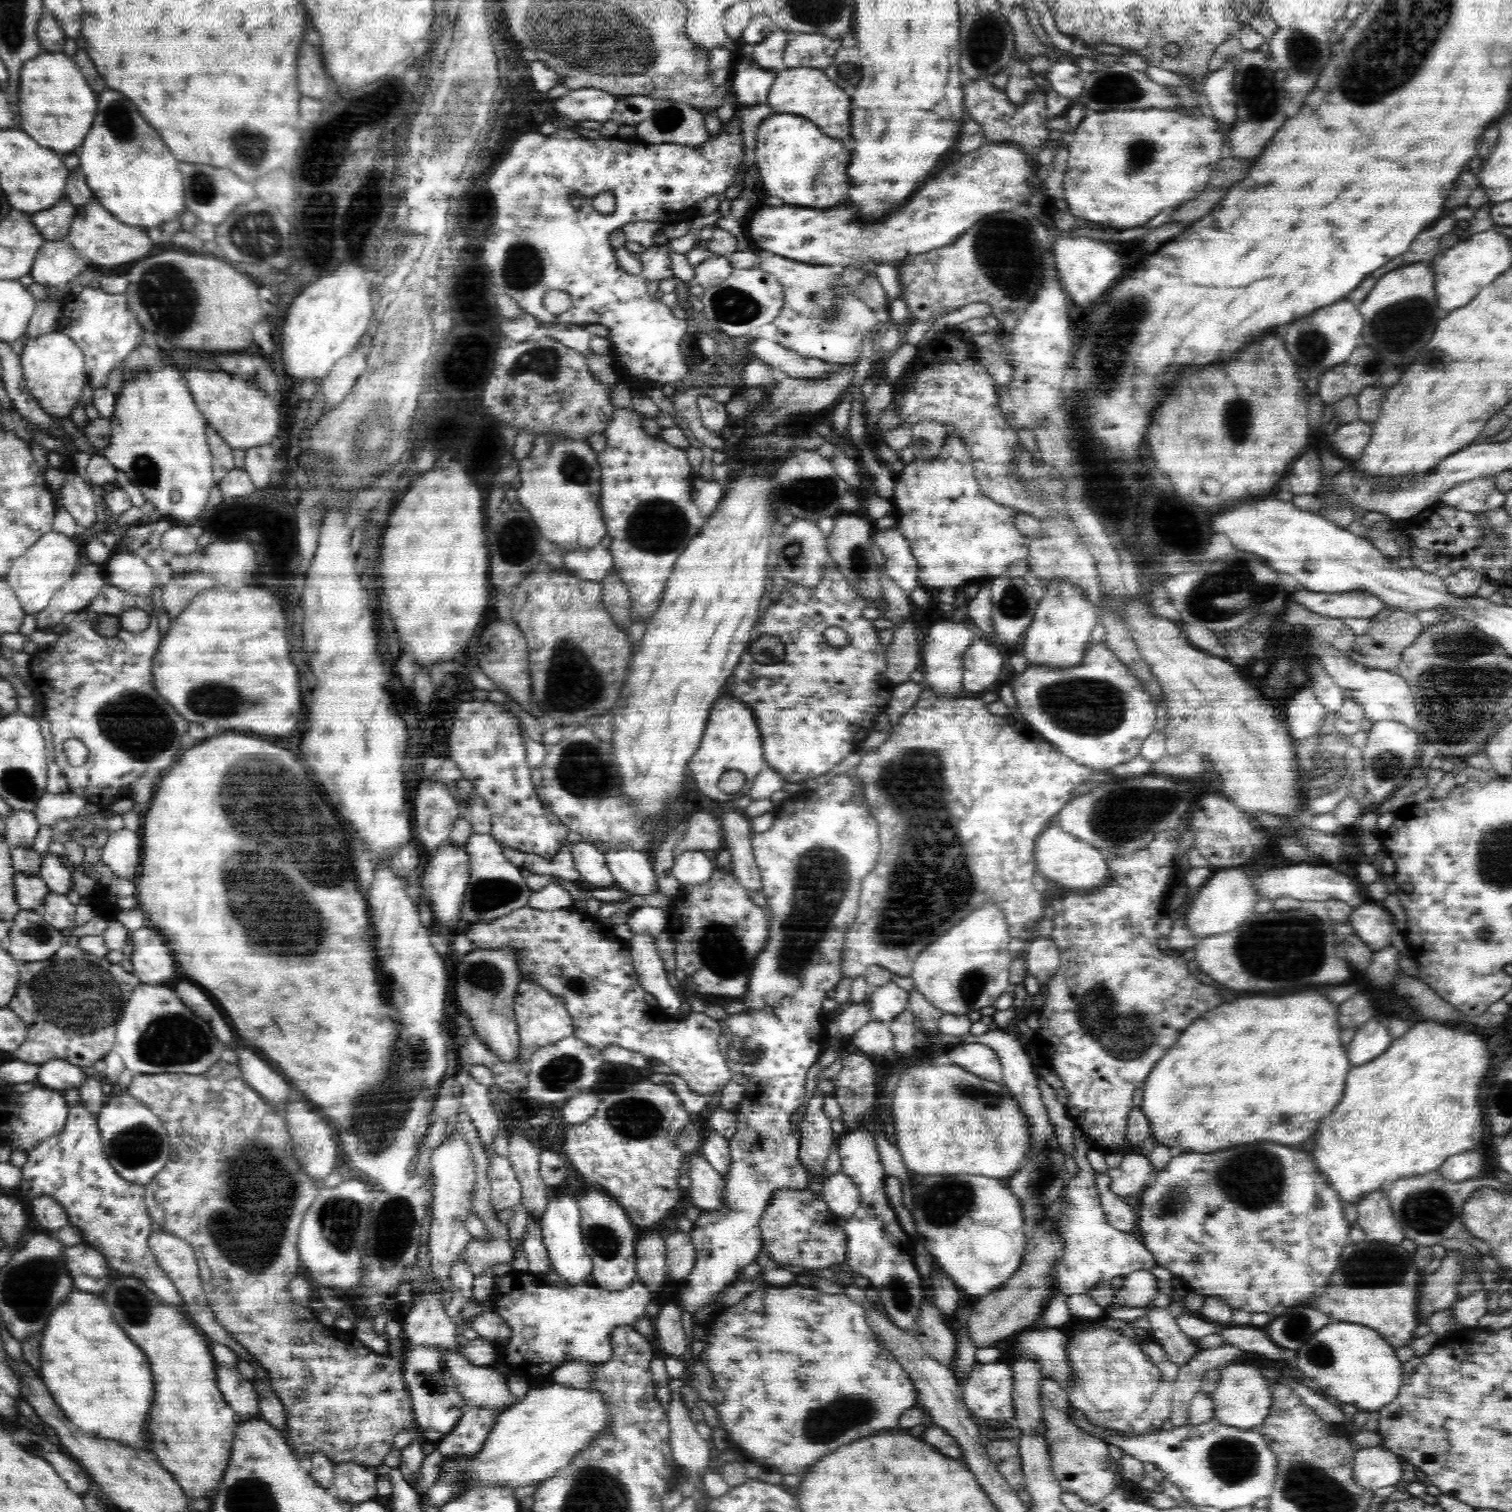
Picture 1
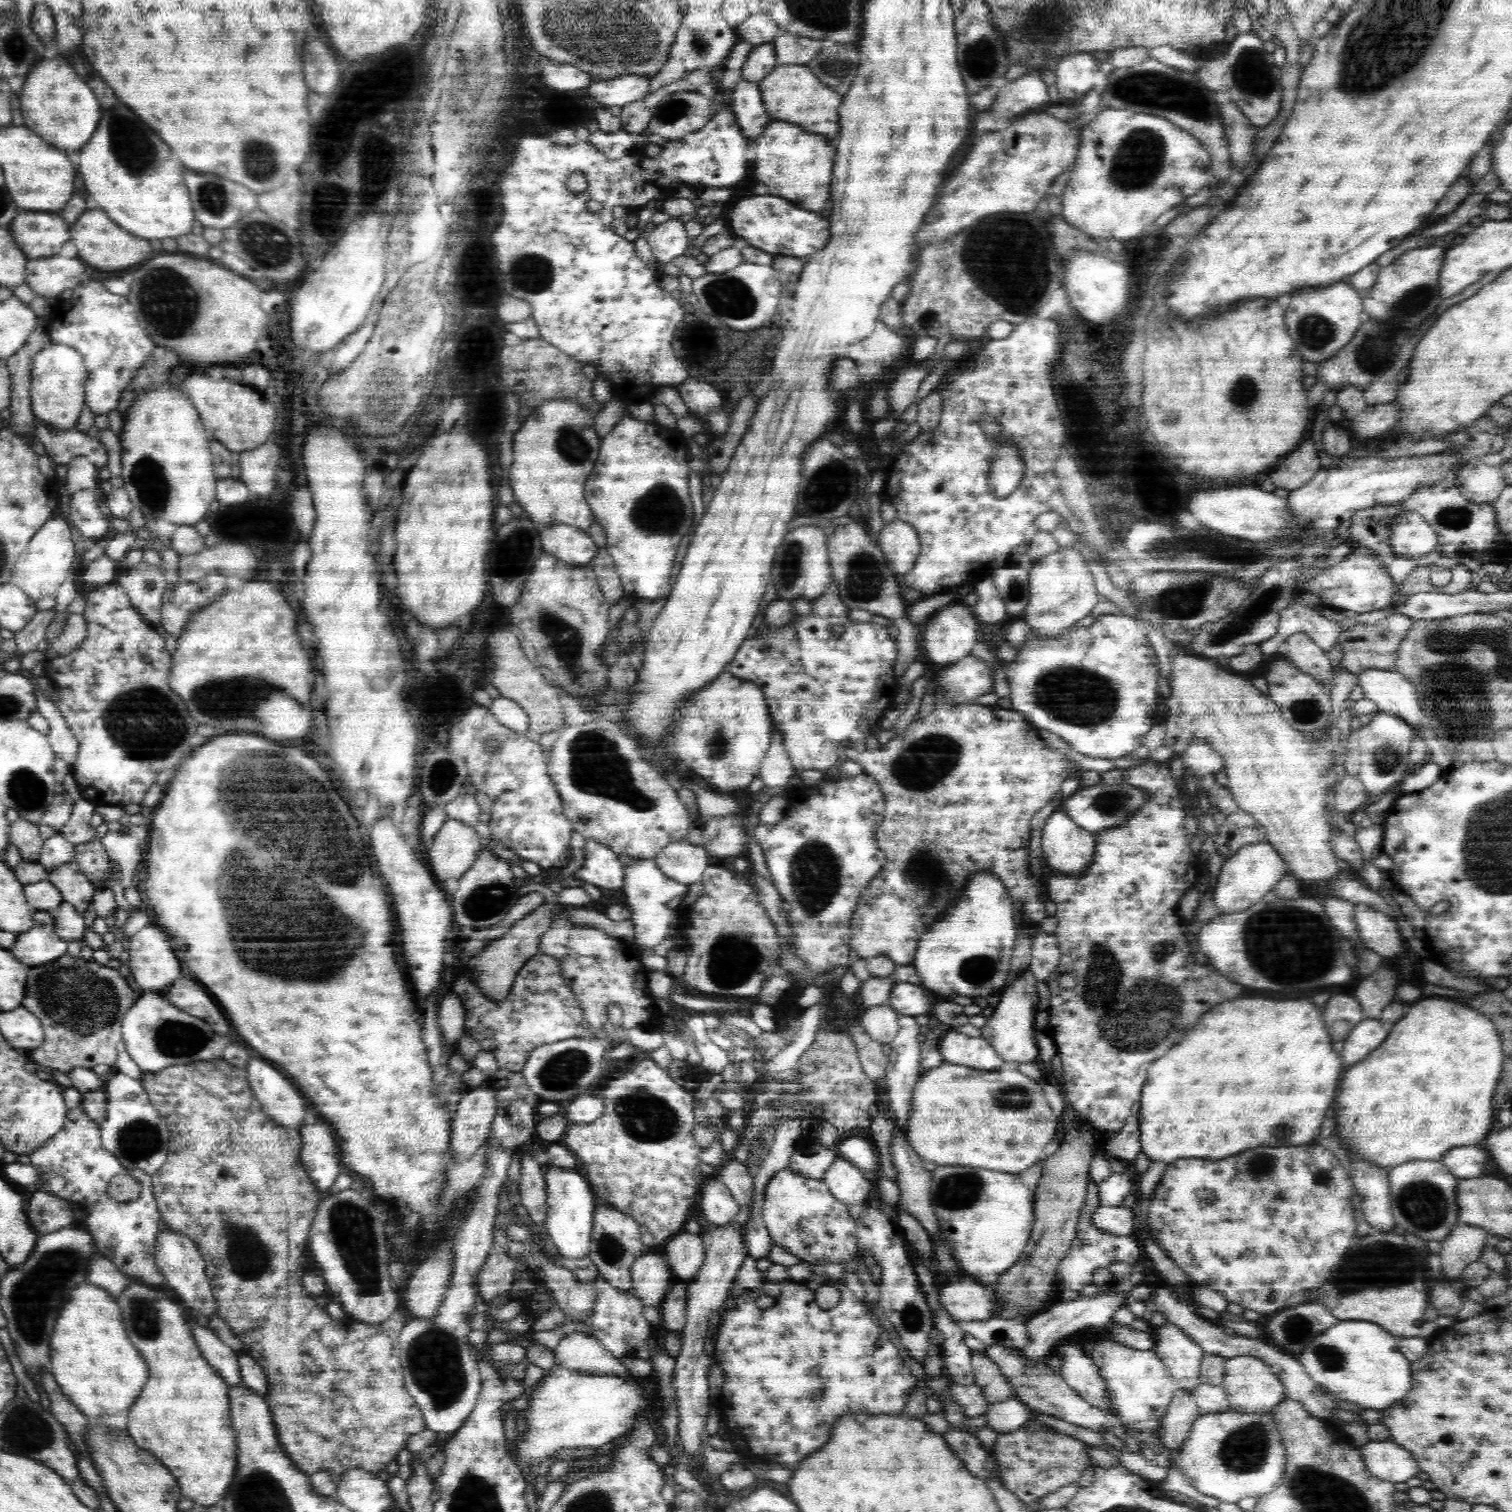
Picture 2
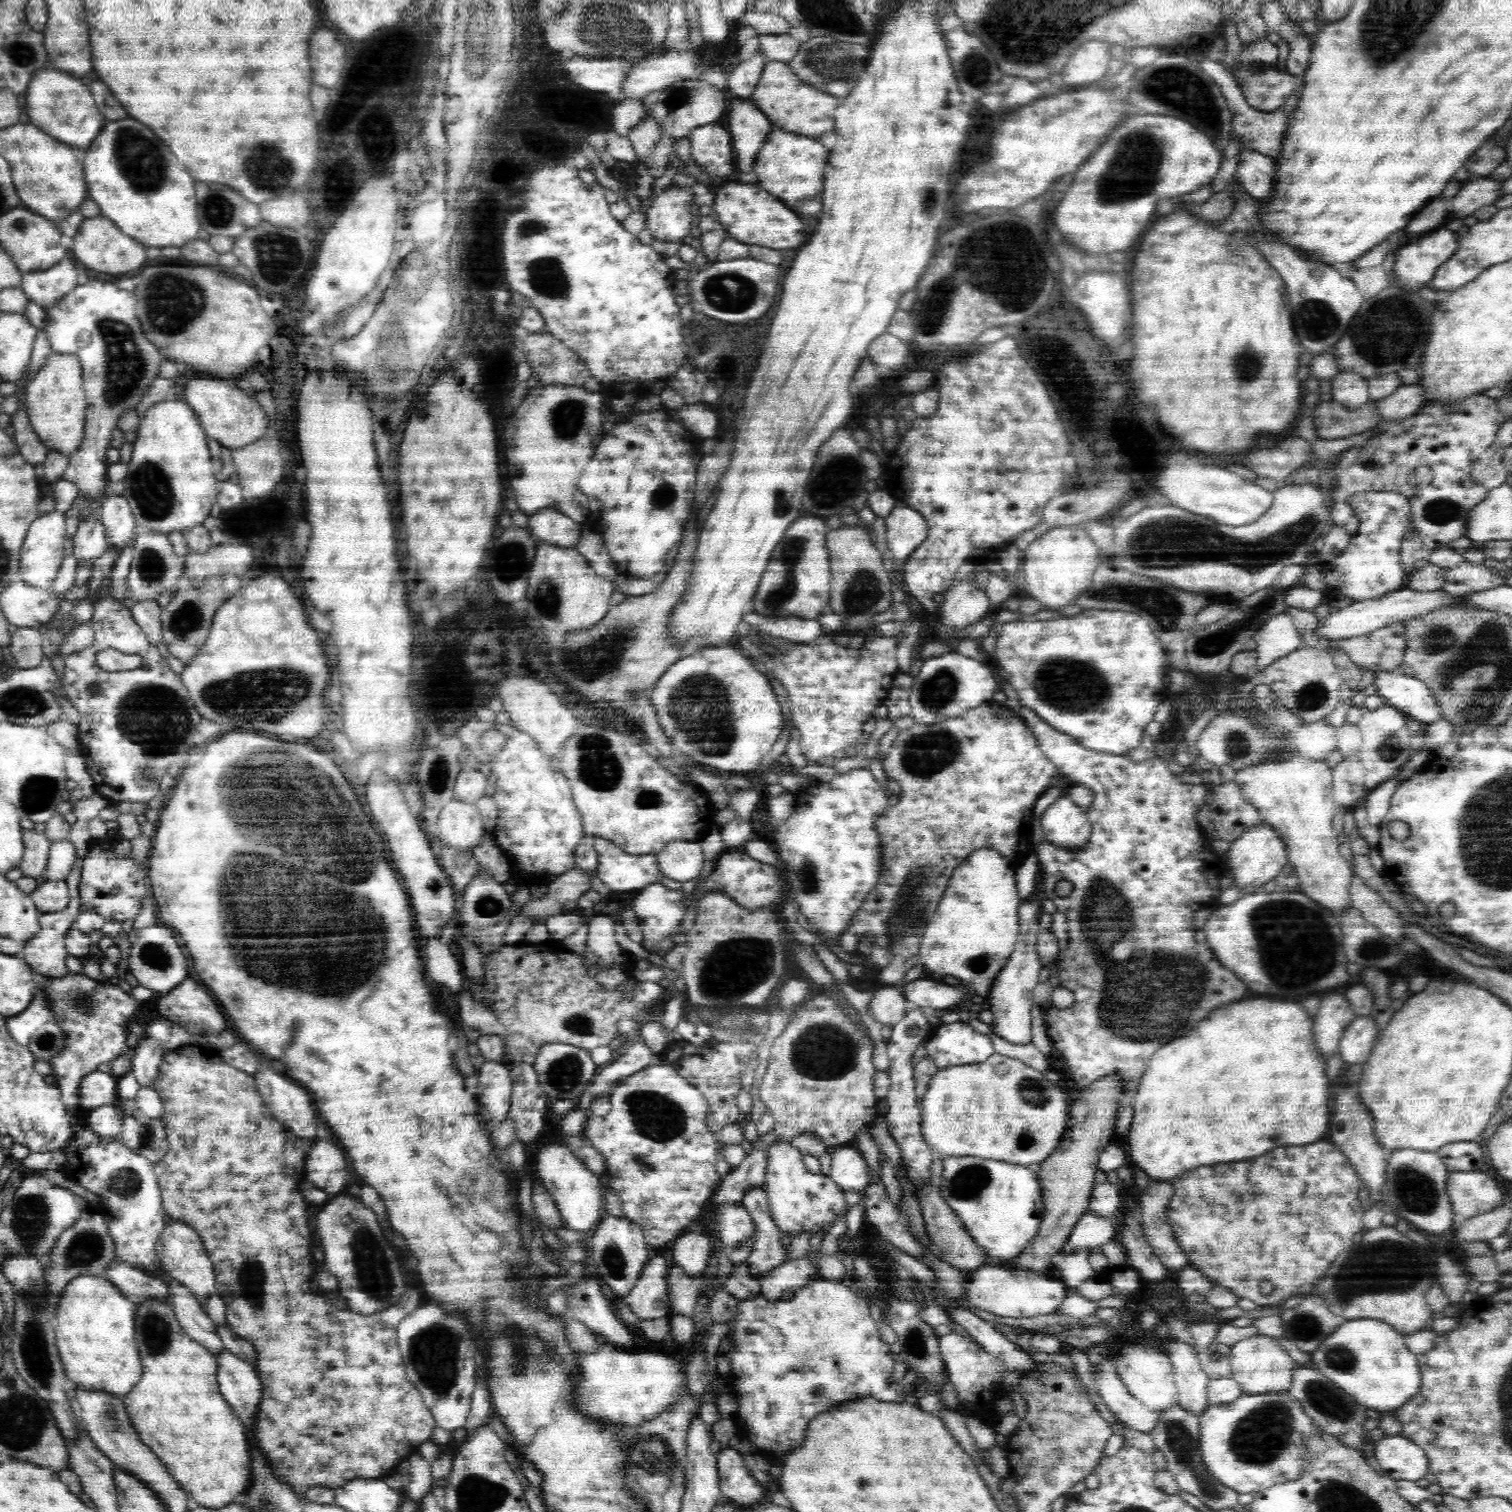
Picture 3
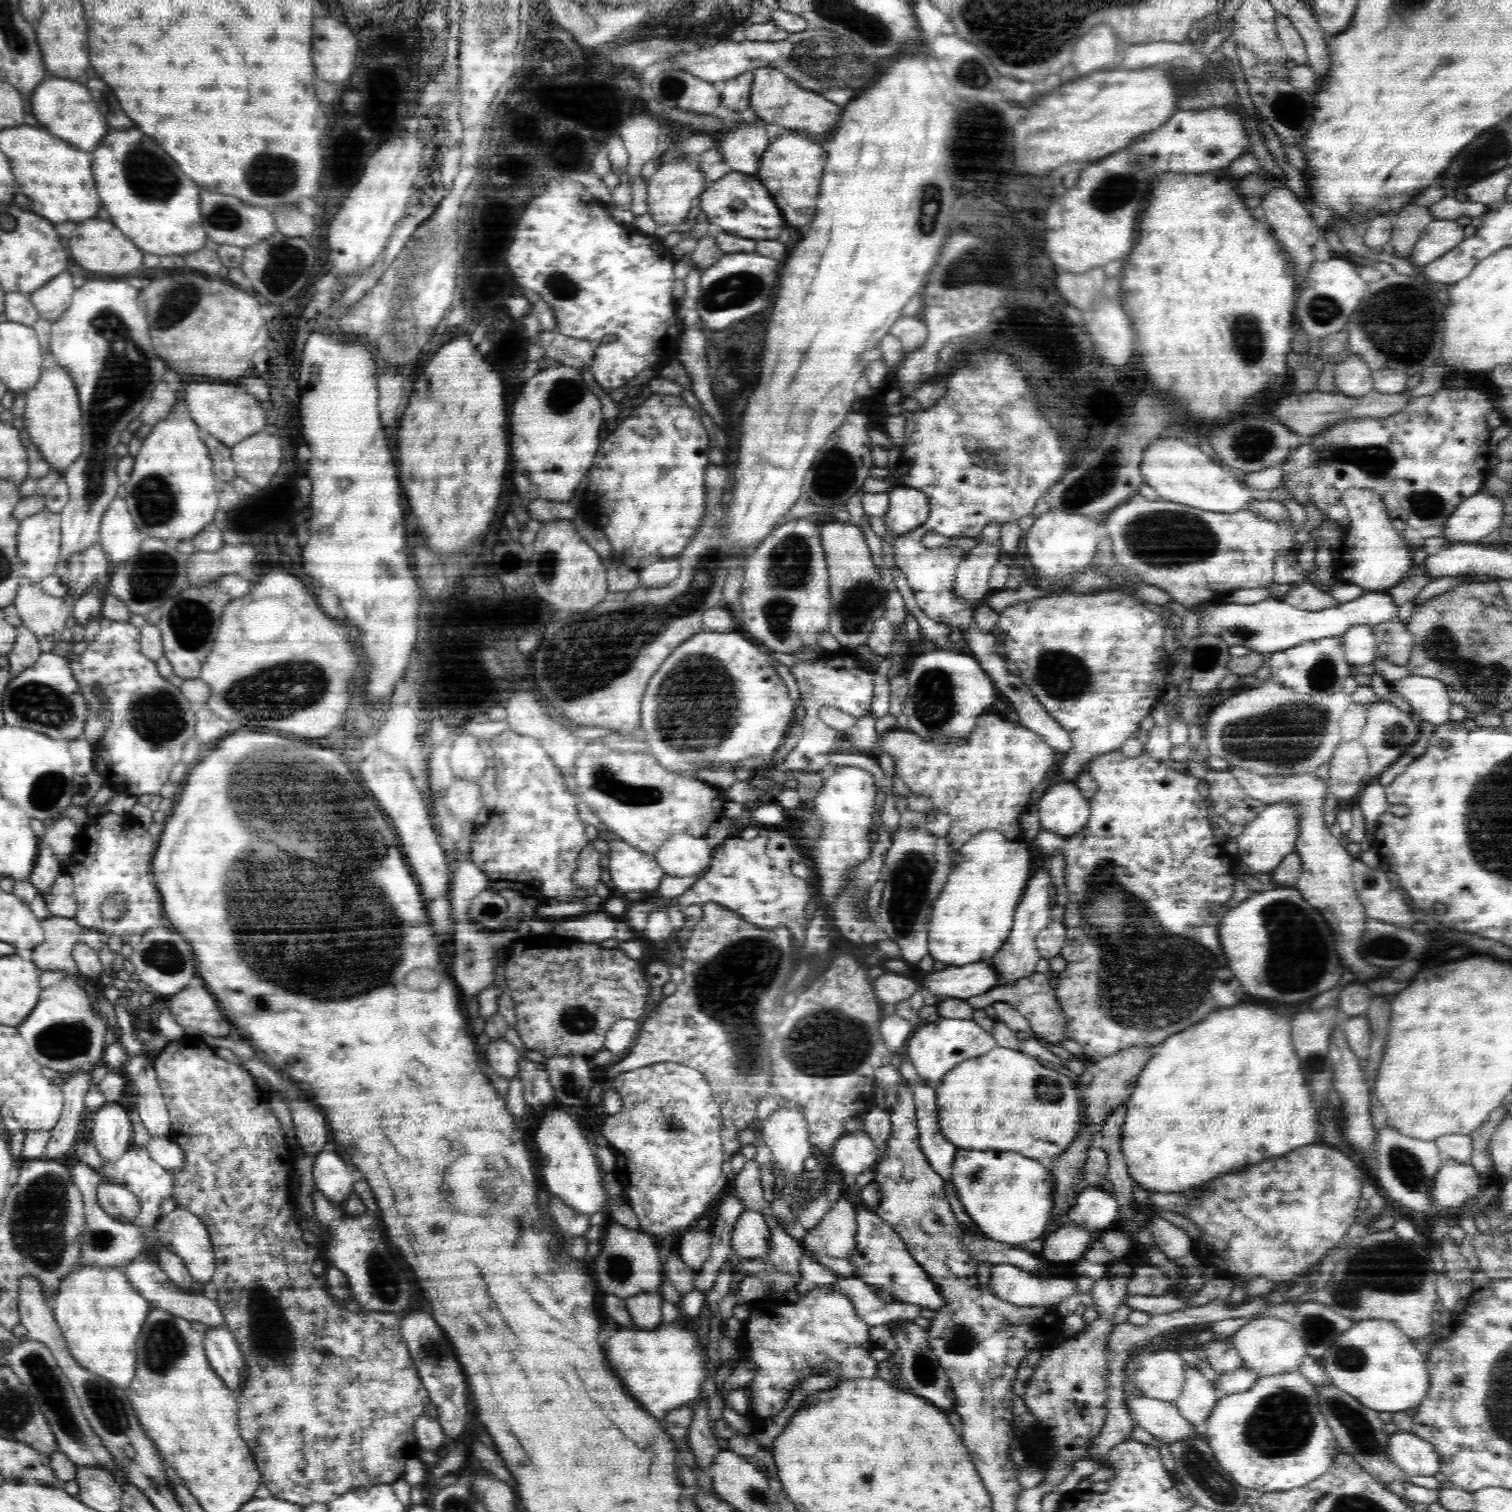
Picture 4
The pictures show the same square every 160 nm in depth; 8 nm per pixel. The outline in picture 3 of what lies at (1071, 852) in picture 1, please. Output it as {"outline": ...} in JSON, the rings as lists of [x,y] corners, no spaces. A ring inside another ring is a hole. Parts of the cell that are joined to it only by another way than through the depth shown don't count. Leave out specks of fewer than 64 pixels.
{"outline":[[[1067,794],[1056,800],[1042,816],[1042,828],[1046,832],[1045,840],[1062,848],[1084,848],[1092,832],[1092,825],[1086,808],[1080,808]]]}

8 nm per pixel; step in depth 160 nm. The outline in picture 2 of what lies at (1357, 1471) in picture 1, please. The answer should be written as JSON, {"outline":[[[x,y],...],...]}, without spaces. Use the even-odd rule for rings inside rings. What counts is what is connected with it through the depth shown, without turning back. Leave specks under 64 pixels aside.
{"outline":[[[1389,1439],[1368,1441],[1360,1449],[1366,1471],[1382,1481],[1407,1482],[1420,1472],[1412,1453]]]}

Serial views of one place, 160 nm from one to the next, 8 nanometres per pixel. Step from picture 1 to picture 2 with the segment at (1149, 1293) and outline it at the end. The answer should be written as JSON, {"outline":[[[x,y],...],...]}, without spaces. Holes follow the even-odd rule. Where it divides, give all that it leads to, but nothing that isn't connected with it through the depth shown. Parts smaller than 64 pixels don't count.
{"outline":[[[1106,1291],[1094,1297],[1072,1298],[1068,1302],[1058,1301],[1048,1310],[1038,1312],[1034,1317],[1025,1321],[1028,1327],[1031,1341],[1021,1348],[1023,1356],[1034,1364],[1034,1362],[1047,1362],[1056,1344],[1060,1343],[1067,1335],[1086,1327],[1102,1327],[1110,1323],[1114,1314],[1124,1306],[1124,1300],[1128,1296],[1128,1291]]]}

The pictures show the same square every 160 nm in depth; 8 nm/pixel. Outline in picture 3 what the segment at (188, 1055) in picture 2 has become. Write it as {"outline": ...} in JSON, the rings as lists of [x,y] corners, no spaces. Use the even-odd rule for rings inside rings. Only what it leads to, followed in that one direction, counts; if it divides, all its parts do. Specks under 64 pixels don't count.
{"outline":[[[162,1017],[153,1019],[150,1024],[144,1026],[143,1036],[134,1048],[134,1055],[132,1056],[132,1073],[140,1086],[153,1086],[154,1079],[160,1072],[160,1066],[167,1055],[172,1055],[178,1048],[182,1046],[190,1046],[190,1044],[198,1044],[205,1048],[228,1048],[232,1044],[236,1044],[238,1038],[234,1034],[222,1032],[222,1034],[212,1034],[212,1036],[193,1036],[187,1028],[164,1020]]]}

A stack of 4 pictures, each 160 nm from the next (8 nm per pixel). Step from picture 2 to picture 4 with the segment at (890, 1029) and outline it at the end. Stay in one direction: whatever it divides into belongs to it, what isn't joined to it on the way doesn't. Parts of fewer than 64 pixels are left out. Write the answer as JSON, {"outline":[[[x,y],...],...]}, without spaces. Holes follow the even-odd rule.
{"outline":[[[889,970],[872,980],[872,983],[877,1000],[882,1004],[892,1005],[898,1005],[909,1000],[920,987],[914,979]]]}

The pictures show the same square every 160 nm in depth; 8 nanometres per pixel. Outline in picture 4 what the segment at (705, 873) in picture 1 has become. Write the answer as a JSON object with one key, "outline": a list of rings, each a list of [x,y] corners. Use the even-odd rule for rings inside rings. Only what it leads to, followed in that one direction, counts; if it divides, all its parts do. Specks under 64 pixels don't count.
{"outline":[[[676,833],[654,855],[666,875],[690,876],[705,872],[713,854],[714,849],[710,849],[704,836]]]}

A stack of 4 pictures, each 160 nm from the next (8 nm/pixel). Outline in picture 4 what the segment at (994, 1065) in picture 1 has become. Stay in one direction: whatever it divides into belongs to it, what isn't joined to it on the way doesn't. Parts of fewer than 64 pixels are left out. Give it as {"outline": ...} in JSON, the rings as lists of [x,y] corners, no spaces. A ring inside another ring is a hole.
{"outline":[[[941,1017],[934,1023],[924,1022],[908,1041],[908,1060],[913,1063],[920,1079],[934,1090],[940,1088],[944,1075],[958,1064],[979,1058],[997,1045],[990,1032],[971,1020],[952,1020]]]}

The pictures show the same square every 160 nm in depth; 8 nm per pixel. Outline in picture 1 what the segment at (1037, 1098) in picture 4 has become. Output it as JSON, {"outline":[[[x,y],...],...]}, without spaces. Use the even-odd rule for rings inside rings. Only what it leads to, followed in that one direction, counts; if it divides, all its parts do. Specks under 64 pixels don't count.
{"outline":[[[924,1056],[914,1066],[901,1070],[891,1098],[896,1142],[905,1167],[916,1174],[972,1174],[990,1178],[1008,1178],[1027,1155],[1030,1128],[1008,1087],[1002,1082],[984,1080],[944,1059],[926,1062]]]}

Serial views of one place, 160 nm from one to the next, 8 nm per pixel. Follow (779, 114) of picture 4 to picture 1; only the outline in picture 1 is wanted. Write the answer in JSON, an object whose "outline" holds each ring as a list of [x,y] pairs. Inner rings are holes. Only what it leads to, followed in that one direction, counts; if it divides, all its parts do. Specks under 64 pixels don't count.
{"outline":[[[785,68],[777,74],[774,85],[770,88],[768,105],[776,112],[792,114],[812,121],[824,134],[848,142],[852,140],[852,120],[850,120],[850,96],[838,88],[824,70],[816,68]]]}

